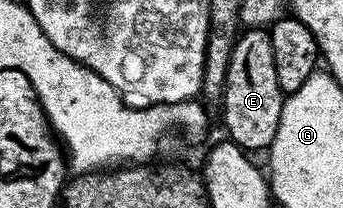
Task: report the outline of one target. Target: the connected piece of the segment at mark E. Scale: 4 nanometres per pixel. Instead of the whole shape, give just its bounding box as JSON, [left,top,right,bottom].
[220,27,284,149]

